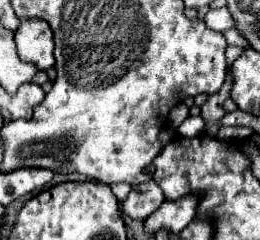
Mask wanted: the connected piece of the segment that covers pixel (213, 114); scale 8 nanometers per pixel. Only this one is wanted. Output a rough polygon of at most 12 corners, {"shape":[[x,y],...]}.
{"shape":[[232,76],[202,106],[206,132],[218,134],[218,120],[224,116],[222,104],[230,98]]}

